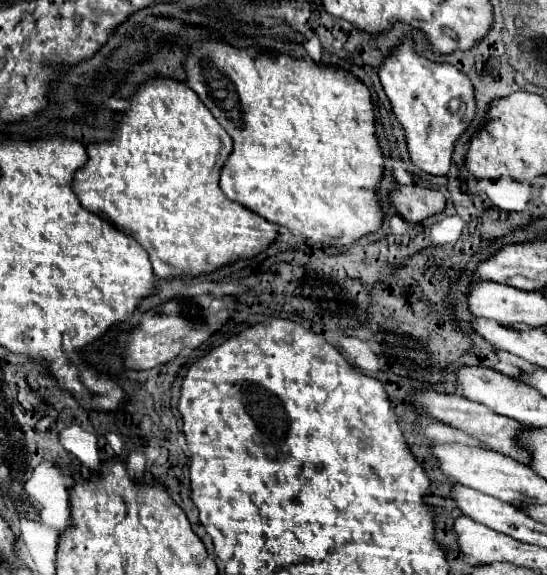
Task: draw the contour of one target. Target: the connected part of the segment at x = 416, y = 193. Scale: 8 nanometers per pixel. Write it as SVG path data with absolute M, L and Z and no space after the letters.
M398 185L398 191L390 195L392 205L396 211L408 221L408 223L422 223L424 219L438 215L446 207L446 199L440 191L424 189L418 185L412 187L402 187Z

